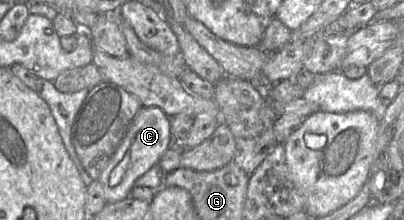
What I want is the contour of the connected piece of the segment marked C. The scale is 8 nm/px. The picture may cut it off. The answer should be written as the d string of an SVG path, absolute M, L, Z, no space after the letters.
M142 106L98 178L107 203L118 202L129 197L129 192L135 185L135 181L157 164L171 145L170 117L158 107Z

